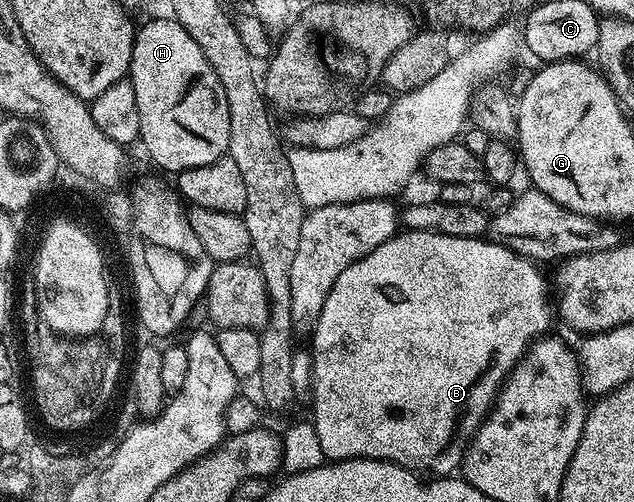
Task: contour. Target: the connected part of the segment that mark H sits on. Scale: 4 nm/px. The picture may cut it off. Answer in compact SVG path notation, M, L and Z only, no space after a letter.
M175 18L167 19L148 20L135 29L127 79L132 81L134 94L138 94L139 143L148 151L147 159L179 174L206 166L227 153L230 106L218 74L206 62L206 54L198 50L198 42Z

